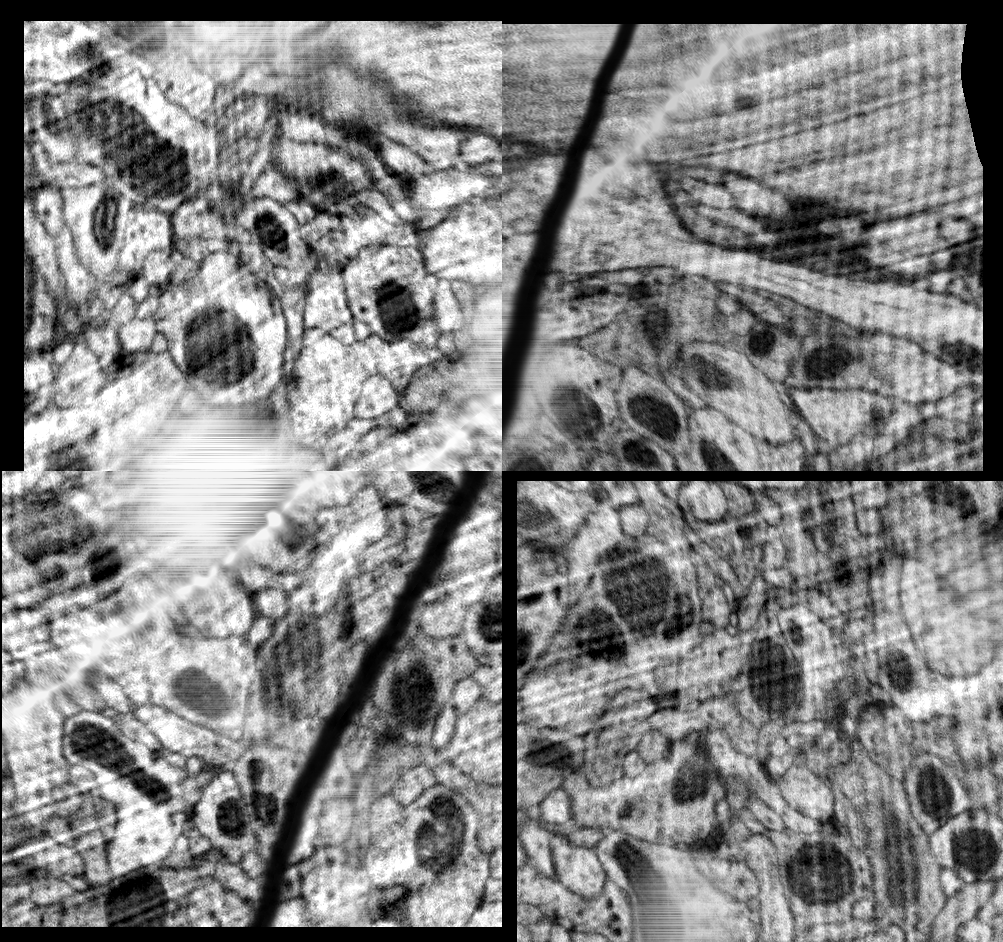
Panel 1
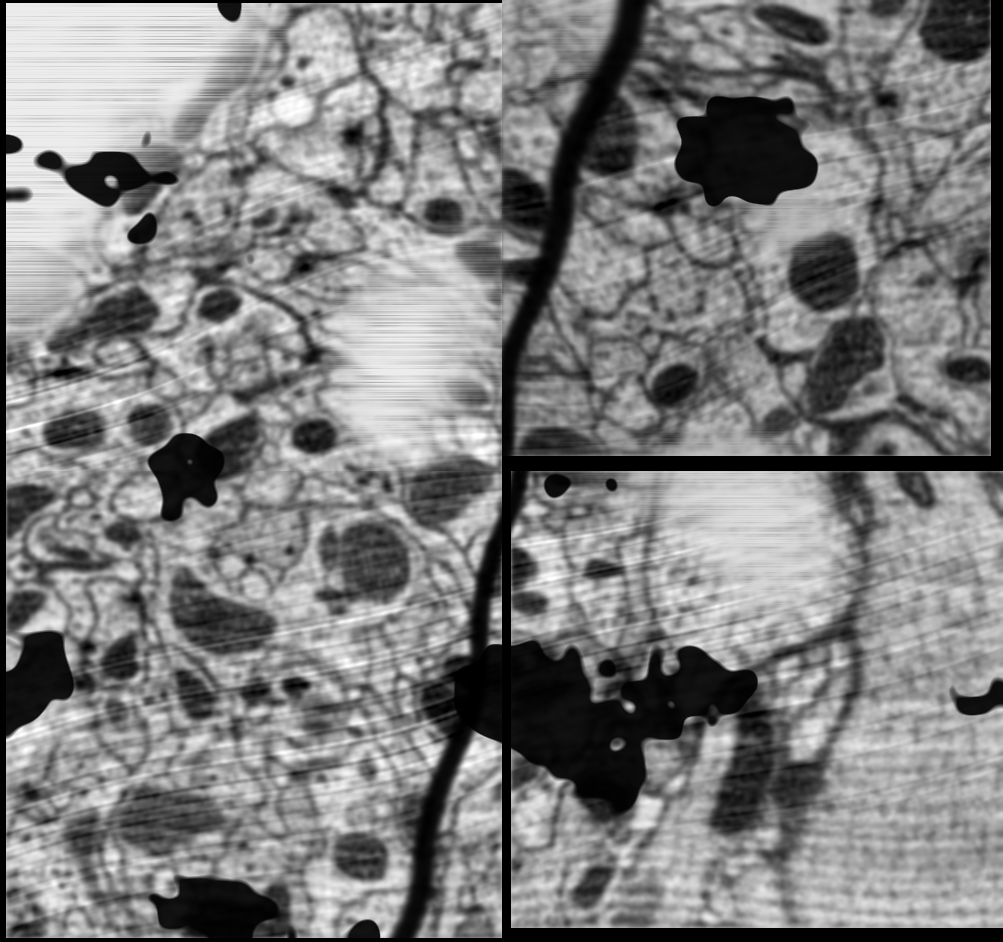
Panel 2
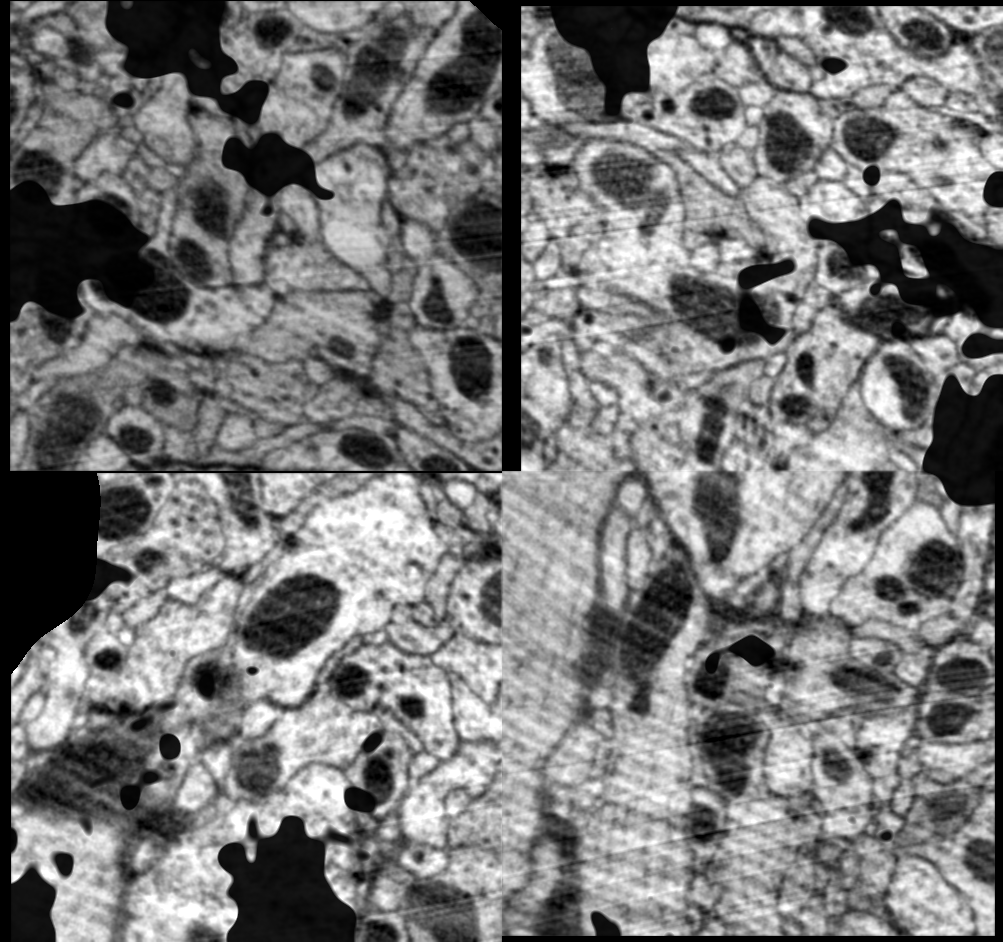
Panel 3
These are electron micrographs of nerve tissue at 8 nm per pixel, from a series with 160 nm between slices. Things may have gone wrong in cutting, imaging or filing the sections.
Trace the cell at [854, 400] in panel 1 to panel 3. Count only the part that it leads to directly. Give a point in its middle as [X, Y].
[789, 755]

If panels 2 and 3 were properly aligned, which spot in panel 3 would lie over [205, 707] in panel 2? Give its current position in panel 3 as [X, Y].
[710, 392]

